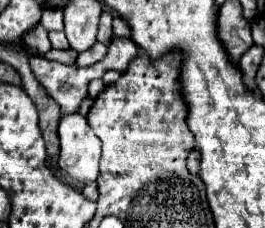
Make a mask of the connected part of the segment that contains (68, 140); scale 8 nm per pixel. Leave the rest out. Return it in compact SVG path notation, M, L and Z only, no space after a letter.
M69 114L59 122L59 168L79 182L95 182L99 176L101 140L89 130L85 116Z

